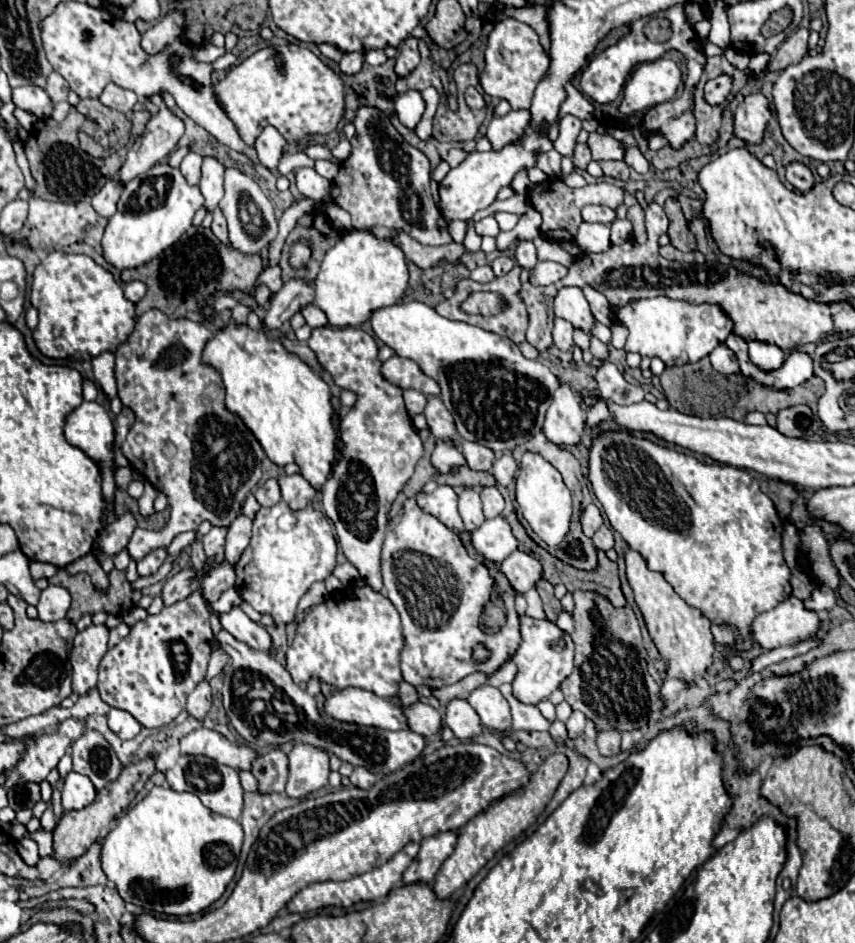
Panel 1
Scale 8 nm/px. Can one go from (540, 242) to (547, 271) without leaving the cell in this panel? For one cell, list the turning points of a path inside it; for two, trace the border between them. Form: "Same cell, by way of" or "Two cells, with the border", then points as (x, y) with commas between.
Two cells, with the border (539, 261), (557, 262), (558, 264), (563, 264), (564, 266), (568, 267)

